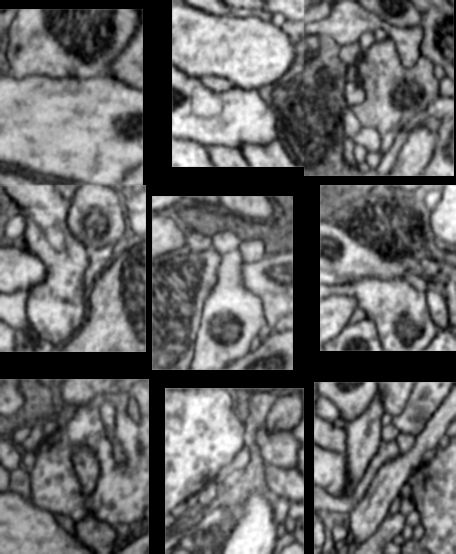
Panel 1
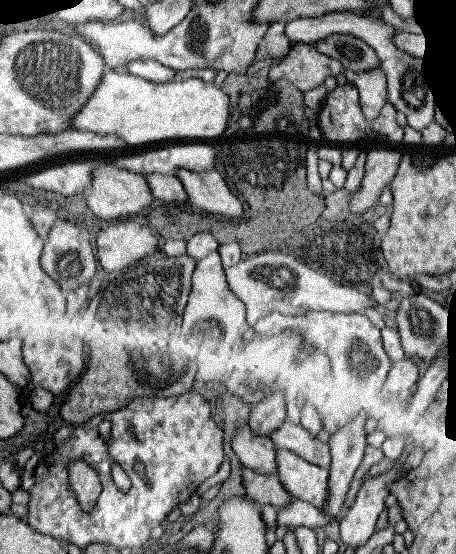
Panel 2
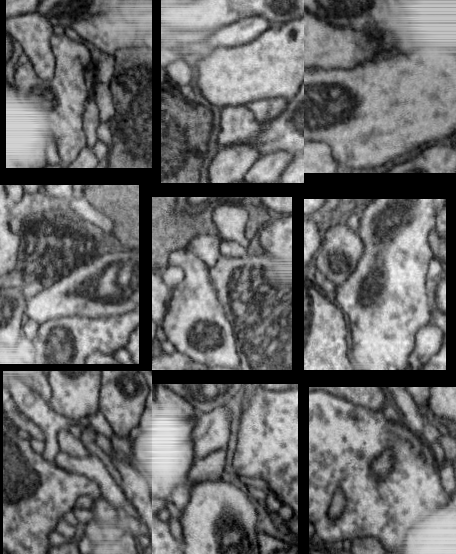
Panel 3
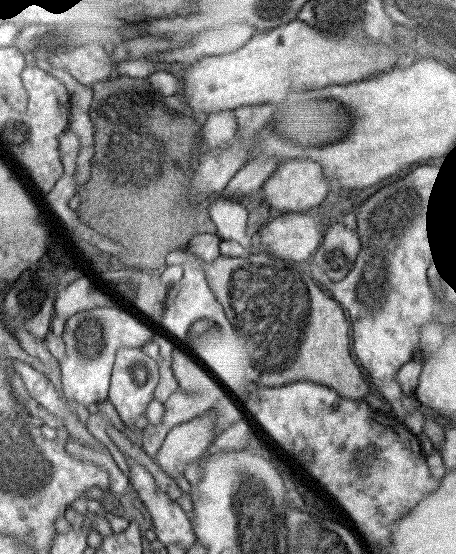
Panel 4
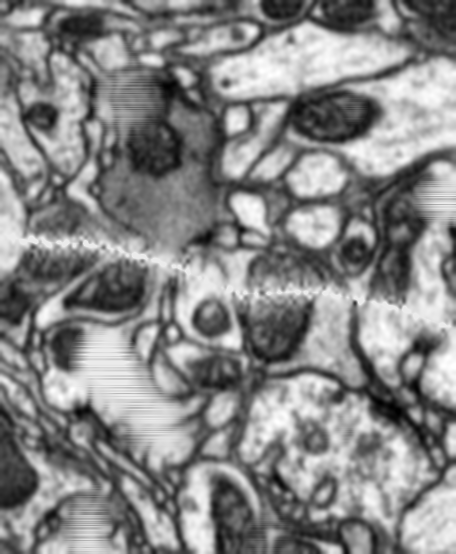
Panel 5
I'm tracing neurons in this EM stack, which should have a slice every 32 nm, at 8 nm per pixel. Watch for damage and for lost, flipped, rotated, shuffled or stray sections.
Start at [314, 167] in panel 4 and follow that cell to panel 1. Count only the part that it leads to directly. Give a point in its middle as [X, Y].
[178, 162]

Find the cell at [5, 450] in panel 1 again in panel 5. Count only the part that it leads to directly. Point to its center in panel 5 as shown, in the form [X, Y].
[434, 422]

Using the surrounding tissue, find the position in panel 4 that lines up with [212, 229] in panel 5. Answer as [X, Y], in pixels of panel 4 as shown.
[193, 238]

